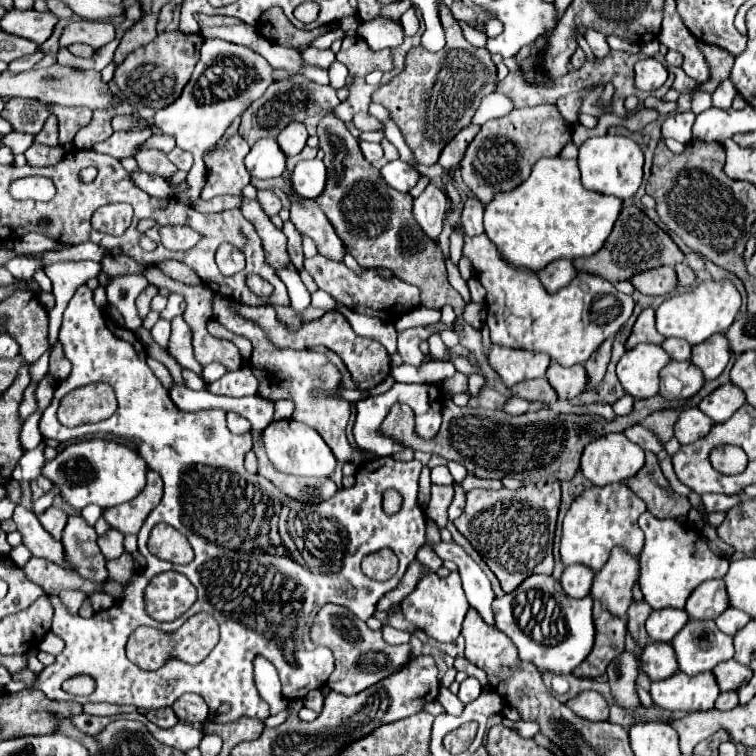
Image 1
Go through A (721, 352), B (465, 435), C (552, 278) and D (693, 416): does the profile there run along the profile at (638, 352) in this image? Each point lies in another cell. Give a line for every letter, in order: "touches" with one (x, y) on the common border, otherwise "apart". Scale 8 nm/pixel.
A: apart
B: touches (646, 397)
C: apart
D: apart

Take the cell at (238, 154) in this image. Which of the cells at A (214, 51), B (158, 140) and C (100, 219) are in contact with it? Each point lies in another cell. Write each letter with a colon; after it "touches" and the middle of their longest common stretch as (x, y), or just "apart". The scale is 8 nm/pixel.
A: touches (206, 168)
B: apart
C: apart

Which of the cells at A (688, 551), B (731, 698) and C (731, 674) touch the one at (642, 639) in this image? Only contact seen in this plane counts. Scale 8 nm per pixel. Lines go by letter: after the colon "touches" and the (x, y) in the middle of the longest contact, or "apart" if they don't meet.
A: touches (648, 604)
B: apart
C: apart

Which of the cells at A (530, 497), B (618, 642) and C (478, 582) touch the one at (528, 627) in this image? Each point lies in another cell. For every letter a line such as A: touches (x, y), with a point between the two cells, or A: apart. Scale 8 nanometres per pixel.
A: touches (526, 578)
B: touches (594, 638)
C: touches (493, 612)

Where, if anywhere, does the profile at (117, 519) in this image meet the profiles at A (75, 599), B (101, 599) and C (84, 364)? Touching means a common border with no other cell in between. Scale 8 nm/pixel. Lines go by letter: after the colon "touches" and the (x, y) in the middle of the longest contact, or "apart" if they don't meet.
A: apart
B: apart
C: touches (159, 501)

